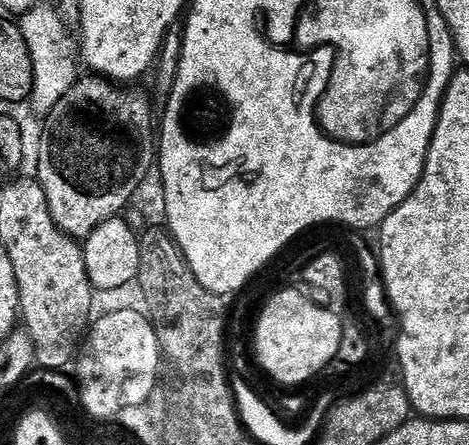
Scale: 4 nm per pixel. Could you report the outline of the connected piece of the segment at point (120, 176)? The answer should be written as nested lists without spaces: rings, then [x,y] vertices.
[[[88,77],[92,79],[77,78],[76,84],[66,93],[66,97],[62,97],[62,101],[58,101],[58,105],[54,105],[52,111],[47,112],[44,123],[44,144],[40,147],[40,160],[36,163],[36,171],[38,182],[41,189],[45,191],[46,201],[48,202],[50,217],[53,218],[54,225],[58,230],[64,231],[65,234],[77,241],[84,241],[94,233],[96,227],[102,225],[110,218],[119,216],[131,204],[134,197],[134,191],[142,185],[150,169],[158,159],[158,131],[154,126],[152,128],[152,103],[140,91],[135,91],[132,85],[113,85],[111,82],[105,81],[100,77]]]

